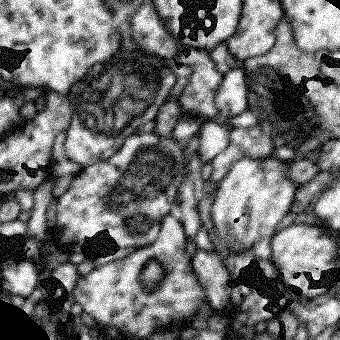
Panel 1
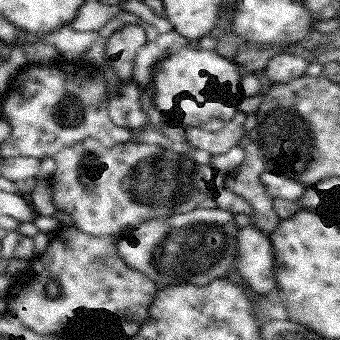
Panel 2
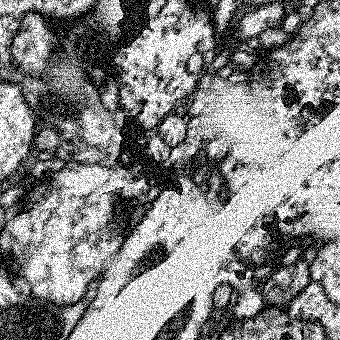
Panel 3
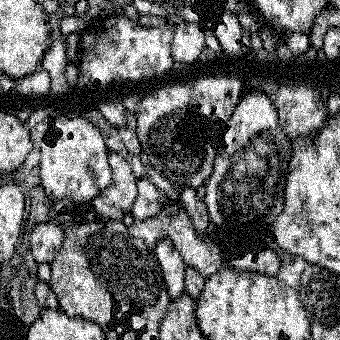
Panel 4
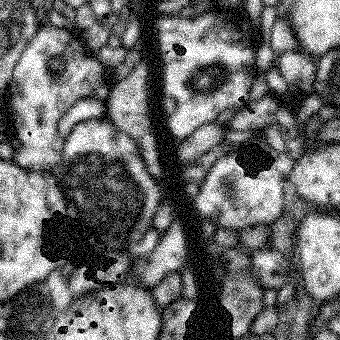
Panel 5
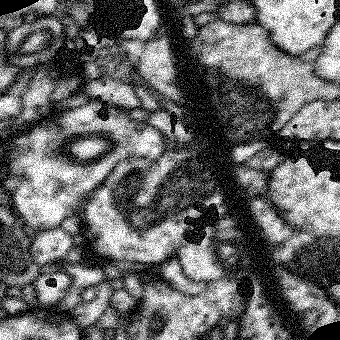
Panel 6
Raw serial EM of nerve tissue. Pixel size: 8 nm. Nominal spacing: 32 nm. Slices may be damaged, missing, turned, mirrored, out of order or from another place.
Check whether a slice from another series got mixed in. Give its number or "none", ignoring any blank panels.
3

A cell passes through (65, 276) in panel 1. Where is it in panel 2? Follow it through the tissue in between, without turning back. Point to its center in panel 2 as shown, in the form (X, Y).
(15, 169)

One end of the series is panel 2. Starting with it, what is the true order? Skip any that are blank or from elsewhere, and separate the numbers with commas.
2, 4, 5, 6, 1

